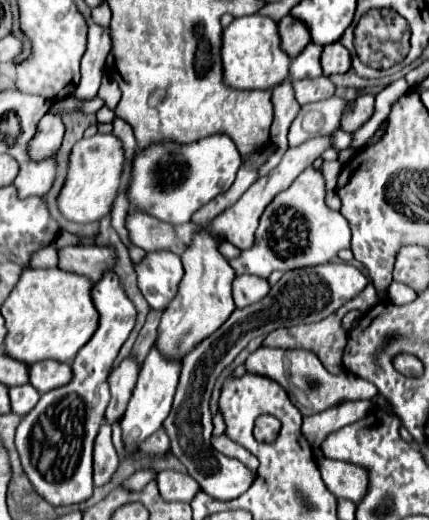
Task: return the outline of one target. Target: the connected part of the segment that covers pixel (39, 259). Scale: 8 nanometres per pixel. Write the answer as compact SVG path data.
M45 246L43 250L37 250L31 256L31 262L27 268L55 268L57 266L57 248Z

